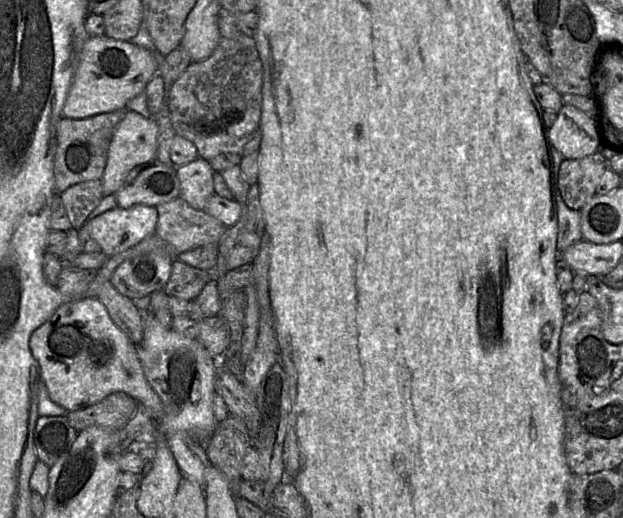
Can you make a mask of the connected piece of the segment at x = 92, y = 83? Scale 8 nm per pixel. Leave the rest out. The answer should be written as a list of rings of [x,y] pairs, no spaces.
[[[89,36],[78,60],[62,109],[62,118],[83,119],[124,109],[128,101],[145,90],[146,84],[156,73],[158,59],[153,52],[131,41],[120,41],[106,36]]]

